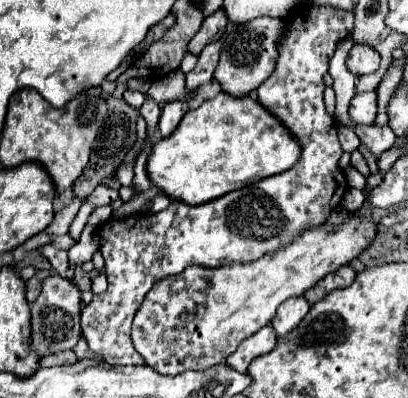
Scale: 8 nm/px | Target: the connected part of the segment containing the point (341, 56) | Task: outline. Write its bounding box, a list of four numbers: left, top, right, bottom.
[329,38,355,124]

